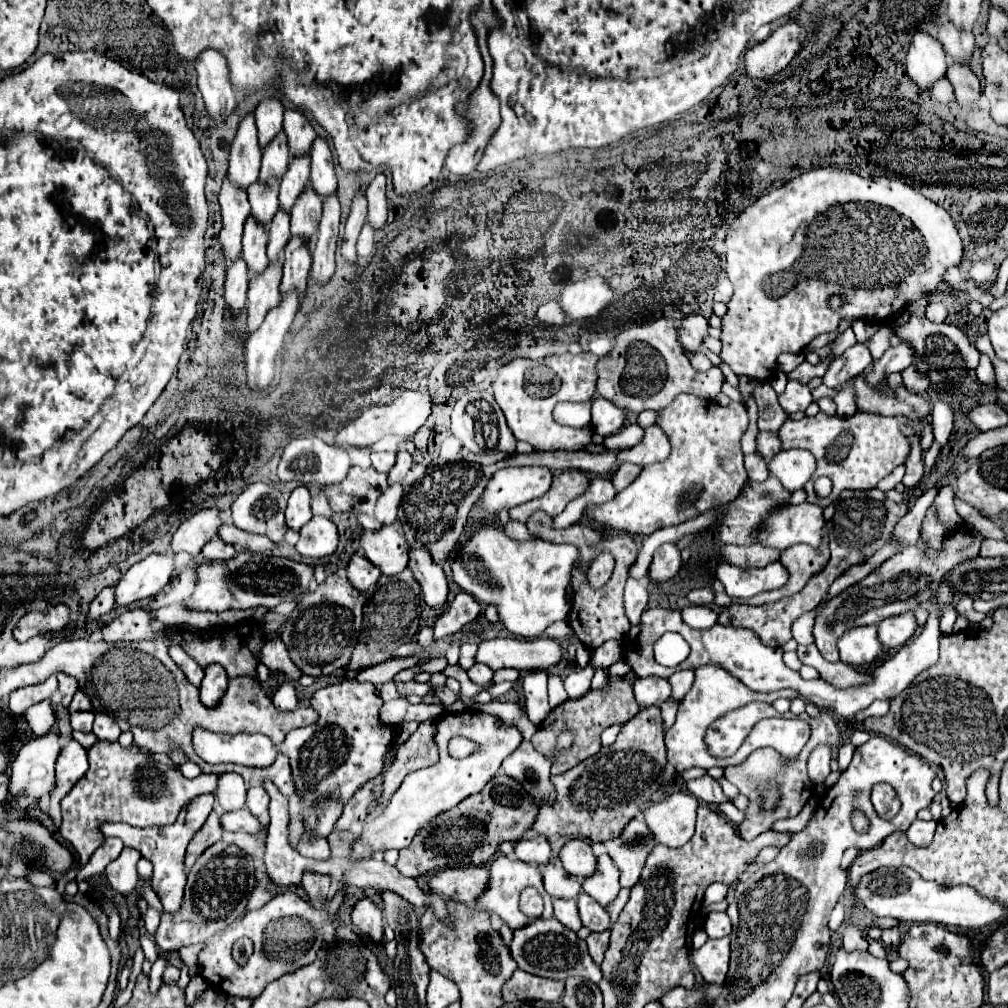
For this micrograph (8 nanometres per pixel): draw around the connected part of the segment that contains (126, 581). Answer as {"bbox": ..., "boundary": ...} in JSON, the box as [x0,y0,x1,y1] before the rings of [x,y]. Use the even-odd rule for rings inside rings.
{"bbox":[114,554,174,610],"boundary":[[[150,554],[134,564],[114,586],[114,610],[128,608],[140,598],[156,596],[168,582],[174,570],[172,554]]]}

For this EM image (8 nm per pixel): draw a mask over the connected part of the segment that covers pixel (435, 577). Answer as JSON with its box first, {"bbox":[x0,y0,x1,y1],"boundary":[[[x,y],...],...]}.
{"bbox":[408,548,448,608],"boundary":[[[410,548],[408,556],[408,568],[412,570],[414,580],[420,584],[426,604],[432,608],[442,608],[448,600],[448,580],[444,570],[432,560],[428,550]]]}

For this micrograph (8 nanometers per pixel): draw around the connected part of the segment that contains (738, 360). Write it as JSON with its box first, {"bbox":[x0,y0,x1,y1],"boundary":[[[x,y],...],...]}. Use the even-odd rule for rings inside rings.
{"bbox":[720,168,962,380],"boundary":[[[836,168],[804,172],[782,188],[760,196],[730,224],[726,236],[726,272],[734,284],[734,296],[728,302],[728,314],[722,318],[720,358],[738,376],[746,374],[756,380],[768,380],[782,352],[802,352],[816,336],[834,332],[840,320],[888,324],[898,310],[902,312],[924,292],[936,290],[946,270],[960,266],[962,252],[962,238],[952,216],[902,180],[886,176],[860,178],[852,170]],[[804,248],[818,248],[818,272],[812,270],[812,262],[804,262],[812,260],[812,254],[804,254]],[[832,294],[846,298],[838,312],[828,306]]]}

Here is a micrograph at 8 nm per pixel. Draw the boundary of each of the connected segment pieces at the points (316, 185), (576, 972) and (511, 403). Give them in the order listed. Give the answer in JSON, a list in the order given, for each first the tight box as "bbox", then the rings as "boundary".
[{"bbox":[310,138,336,198],"boundary":[[[324,138],[314,140],[314,152],[310,156],[312,156],[310,184],[318,196],[326,198],[336,192],[336,174],[334,174],[332,152]]]},{"bbox":[512,918,602,984],"boundary":[[[538,918],[532,924],[518,928],[512,940],[512,958],[516,960],[520,970],[536,976],[544,976],[544,978],[566,980],[570,976],[578,976],[578,978],[592,980],[596,984],[602,980],[602,970],[598,964],[594,964],[594,960],[590,960],[586,942],[580,940],[576,932],[562,926],[556,918],[550,918],[550,920]]]},{"bbox":[494,352,598,452],"boundary":[[[580,352],[580,354],[560,354],[560,356],[548,356],[548,358],[542,358],[542,360],[524,360],[524,358],[516,358],[512,360],[510,364],[502,366],[498,370],[498,378],[494,380],[494,398],[498,402],[498,406],[502,408],[506,420],[508,420],[508,426],[512,430],[512,434],[516,436],[516,440],[524,440],[528,444],[534,446],[534,450],[540,450],[540,452],[554,452],[554,450],[582,450],[584,446],[592,444],[592,426],[584,426],[584,428],[558,428],[558,424],[552,420],[552,410],[556,406],[556,402],[562,402],[562,400],[568,400],[568,402],[586,402],[592,398],[592,394],[596,392],[596,380],[598,380],[598,374],[596,378],[564,378],[564,380],[558,380],[554,378],[552,380],[552,374],[556,376],[564,376],[568,370],[570,372],[576,372],[574,364],[580,364],[580,372],[584,372],[584,364],[582,360],[594,364],[594,372],[596,372],[596,362],[598,362],[598,356],[590,354],[590,352]]]}]

